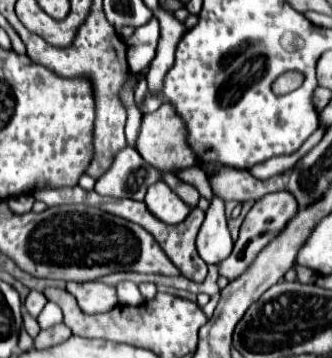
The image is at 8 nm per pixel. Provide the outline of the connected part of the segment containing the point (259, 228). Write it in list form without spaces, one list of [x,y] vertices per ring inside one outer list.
[[[277,191],[277,193],[267,193],[265,197],[261,197],[251,211],[247,213],[243,225],[241,225],[241,233],[239,239],[235,241],[233,253],[219,263],[219,273],[225,275],[227,279],[235,279],[243,273],[243,269],[247,269],[247,265],[251,265],[251,259],[257,257],[259,249],[263,249],[267,245],[267,241],[271,241],[271,237],[275,237],[275,233],[279,233],[279,229],[283,229],[283,223],[289,221],[289,217],[293,217],[297,211],[297,201],[295,197],[291,197],[291,193],[287,191]]]

